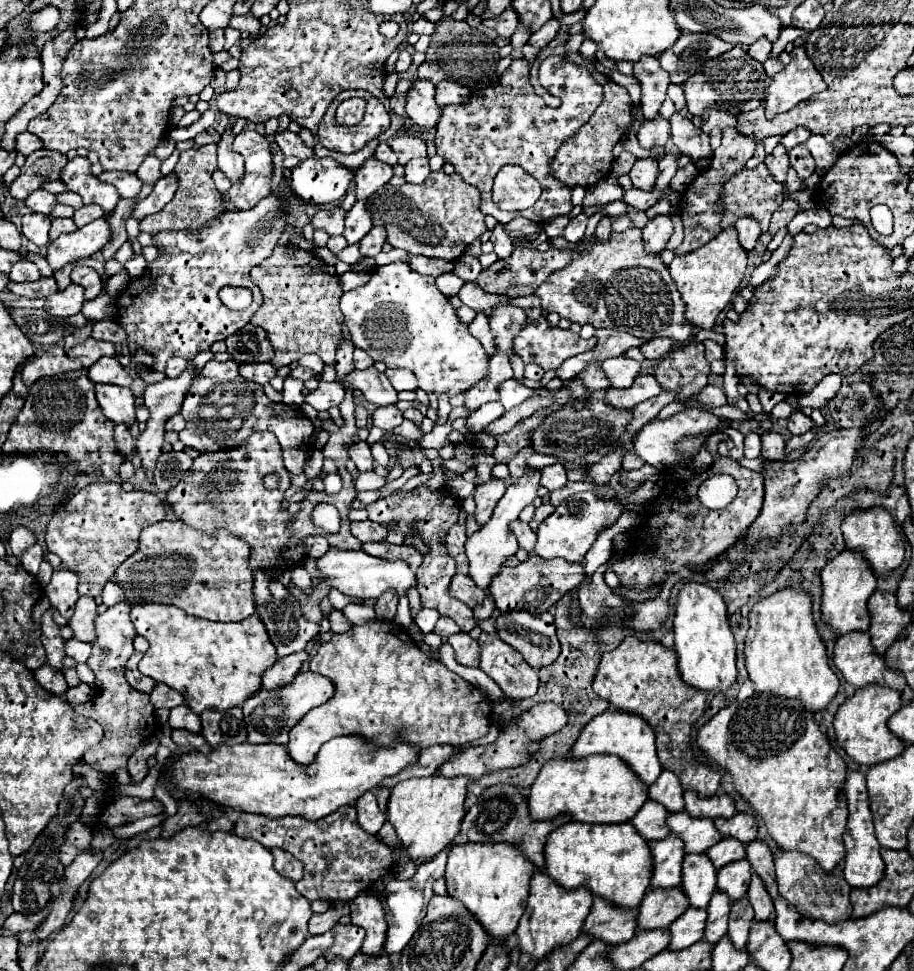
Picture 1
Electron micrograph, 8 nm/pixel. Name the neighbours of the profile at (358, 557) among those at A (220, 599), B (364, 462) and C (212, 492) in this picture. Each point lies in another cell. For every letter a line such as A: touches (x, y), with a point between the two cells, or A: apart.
A: apart
B: apart
C: touches (345, 549)

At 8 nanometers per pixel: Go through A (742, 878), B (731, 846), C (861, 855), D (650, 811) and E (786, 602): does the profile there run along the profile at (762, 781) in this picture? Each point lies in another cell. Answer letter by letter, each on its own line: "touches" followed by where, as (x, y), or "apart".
A: apart
B: apart
C: touches (846, 820)
D: apart
E: touches (787, 697)

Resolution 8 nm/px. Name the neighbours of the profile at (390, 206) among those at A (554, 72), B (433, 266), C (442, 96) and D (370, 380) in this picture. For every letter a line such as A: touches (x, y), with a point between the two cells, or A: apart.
A: touches (476, 188)
B: touches (431, 257)
C: apart
D: apart

